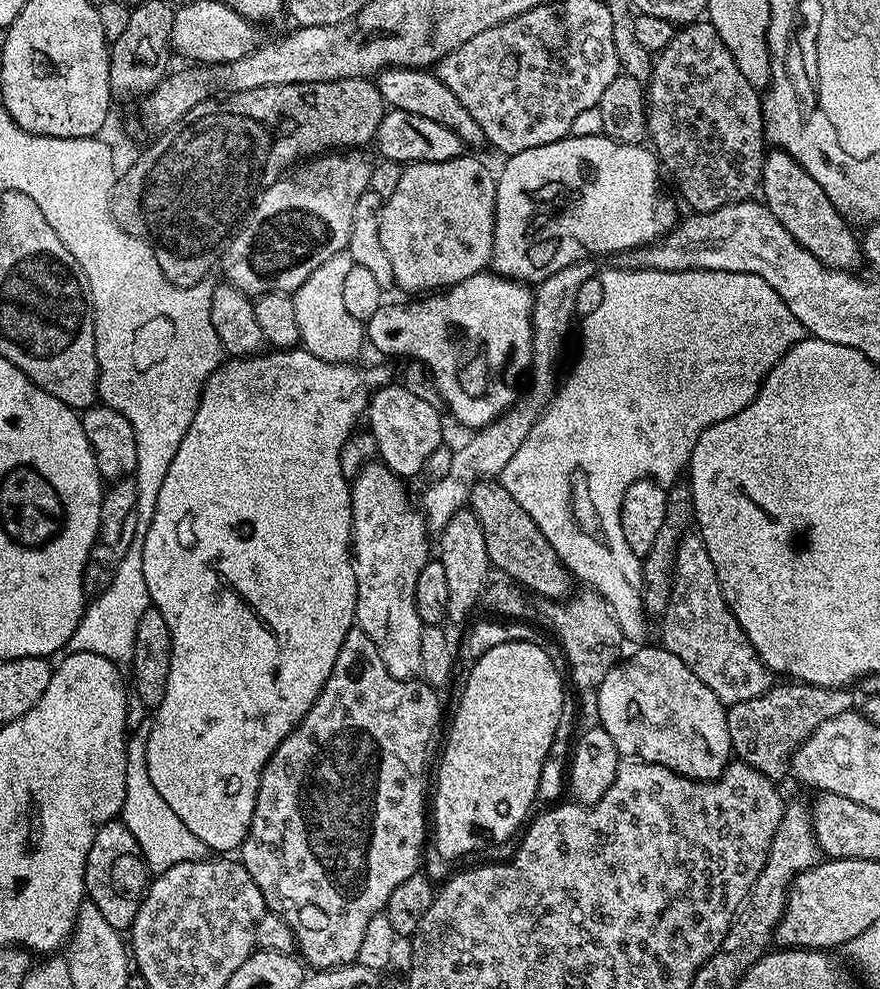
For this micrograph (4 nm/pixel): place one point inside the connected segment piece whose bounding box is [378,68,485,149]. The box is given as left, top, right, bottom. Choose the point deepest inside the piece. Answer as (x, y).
(420, 92)

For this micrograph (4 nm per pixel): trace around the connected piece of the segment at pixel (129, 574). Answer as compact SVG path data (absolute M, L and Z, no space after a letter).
M135 543L130 546L126 558L118 562L110 586L106 586L103 594L95 597L85 607L84 616L78 622L74 634L70 634L66 645L67 651L93 652L114 661L118 666L127 665L132 659L138 618L146 614L151 603L150 590L146 586L146 574L142 574L142 550L140 544Z

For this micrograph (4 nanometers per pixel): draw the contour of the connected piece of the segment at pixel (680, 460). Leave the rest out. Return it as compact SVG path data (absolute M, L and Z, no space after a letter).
M615 266L616 268L608 268L599 273L598 279L602 282L602 303L598 306L598 310L594 310L594 314L583 317L582 324L584 329L580 332L580 361L572 368L572 373L568 377L563 377L562 383L557 387L556 394L552 398L551 404L548 405L543 416L536 421L536 425L530 430L530 434L526 434L526 442L522 442L522 446L518 446L514 458L510 458L510 462L506 462L503 472L500 473L498 479L504 485L506 490L510 490L510 498L514 498L514 502L518 502L518 506L522 506L522 510L526 510L526 514L530 514L530 518L534 518L534 522L538 526L538 530L542 530L542 534L546 534L546 542L550 542L550 546L554 546L554 550L558 554L558 558L572 573L577 581L582 580L591 591L599 593L599 595L607 602L609 608L612 609L613 616L616 617L621 632L631 634L631 632L644 632L648 628L648 616L644 606L644 580L643 570L641 568L641 557L634 554L634 550L630 550L630 546L626 543L626 534L622 534L622 518L620 517L620 507L622 506L622 498L626 494L626 490L634 482L639 480L654 480L657 482L667 481L667 476L676 476L680 471L689 467L692 459L692 451L698 442L698 438L710 426L714 426L718 422L722 422L726 418L730 418L734 414L738 414L738 410L742 410L750 403L758 394L760 385L764 383L764 379L768 376L768 371L777 364L796 345L799 340L805 339L806 333L802 322L798 322L798 318L794 318L794 314L790 314L790 306L786 306L786 302L782 302L782 298L774 290L774 286L770 286L770 282L766 282L762 277L755 274L746 274L745 272L715 272L714 270L702 270L701 268L691 268L690 270L682 270L681 272L667 272L666 270L650 270L649 268L626 268L623 266Z

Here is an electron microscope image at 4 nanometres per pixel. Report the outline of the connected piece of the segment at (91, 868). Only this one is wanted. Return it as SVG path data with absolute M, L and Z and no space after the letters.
M117 818L106 822L96 829L94 846L86 858L84 871L84 891L90 901L102 912L110 926L121 930L131 929L134 918L148 893L150 869L140 852L134 834L124 825L123 819Z

